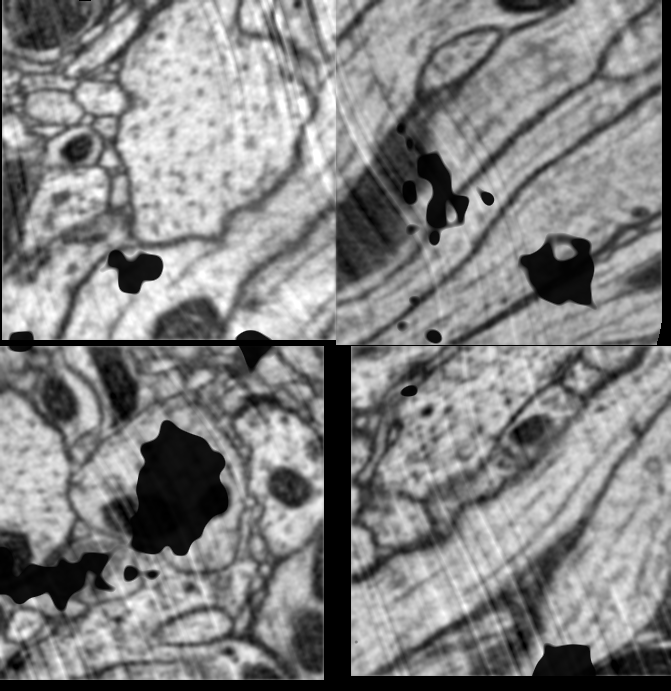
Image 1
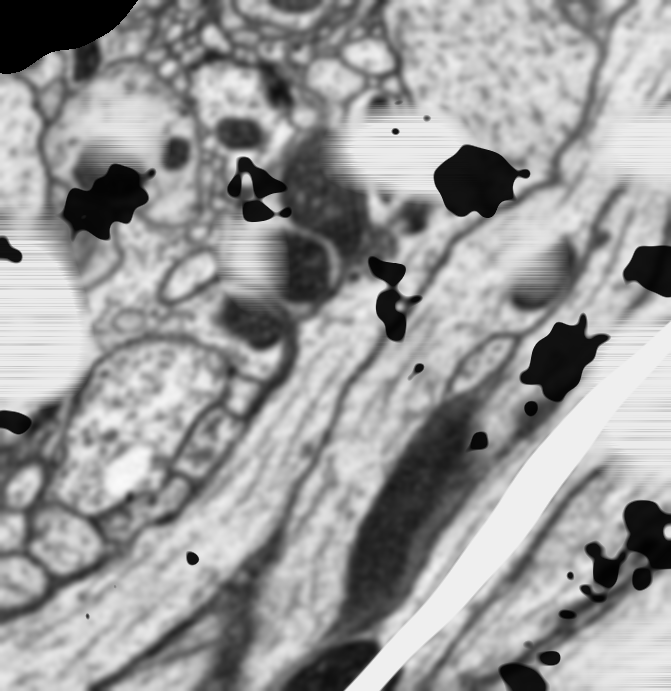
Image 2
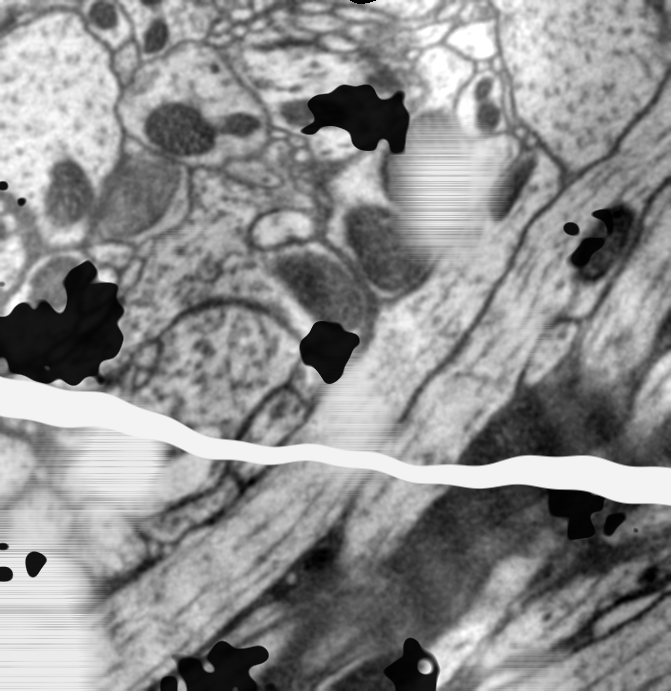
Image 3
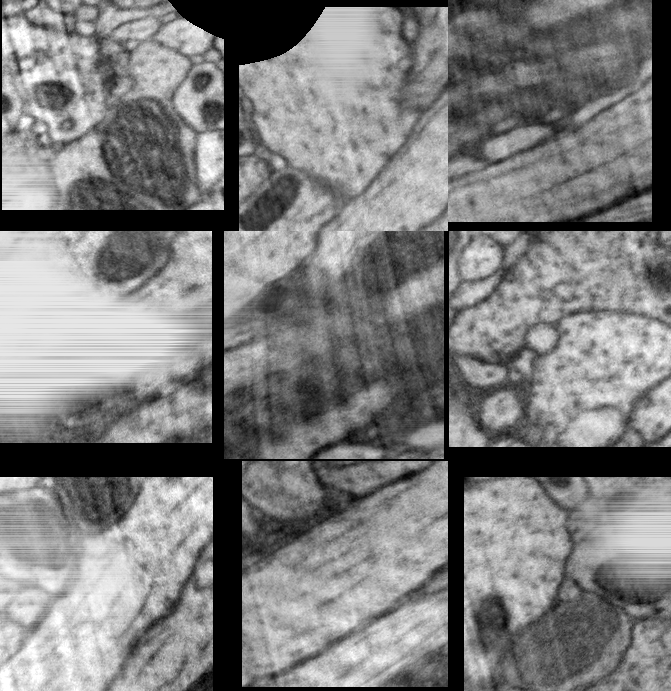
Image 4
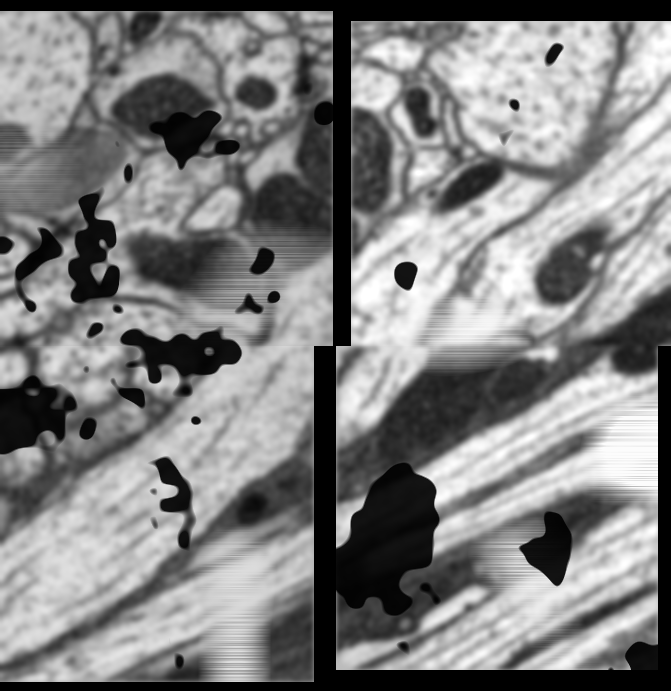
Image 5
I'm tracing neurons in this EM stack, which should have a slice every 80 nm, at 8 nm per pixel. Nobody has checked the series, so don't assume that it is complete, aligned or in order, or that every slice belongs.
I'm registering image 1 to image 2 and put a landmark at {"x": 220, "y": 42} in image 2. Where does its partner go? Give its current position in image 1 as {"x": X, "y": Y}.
{"x": 263, "y": 387}

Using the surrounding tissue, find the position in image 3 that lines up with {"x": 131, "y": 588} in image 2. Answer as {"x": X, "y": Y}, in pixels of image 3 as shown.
{"x": 177, "y": 595}

